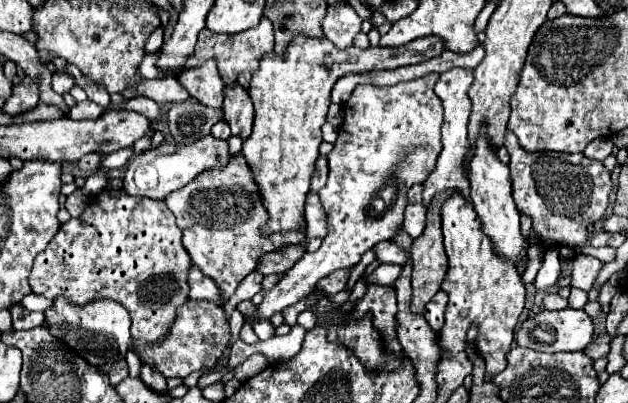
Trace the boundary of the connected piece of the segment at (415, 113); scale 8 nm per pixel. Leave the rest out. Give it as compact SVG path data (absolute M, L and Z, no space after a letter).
M429 73L427 77L419 77L413 81L397 83L391 87L379 85L357 85L351 97L343 103L343 125L339 127L339 137L335 141L333 151L327 155L329 161L329 179L327 185L319 191L319 199L323 211L327 213L327 235L321 247L313 253L305 253L283 277L281 281L265 293L263 301L257 305L255 317L245 317L247 323L255 323L257 317L271 319L275 313L283 311L289 305L295 305L305 297L309 287L315 287L319 279L337 271L349 269L359 263L361 255L369 251L379 241L391 239L403 223L403 211L407 207L407 191L415 183L423 183L425 175L433 171L433 163L441 151L441 119L443 107L441 99L433 93L435 83L439 81L439 73Z

